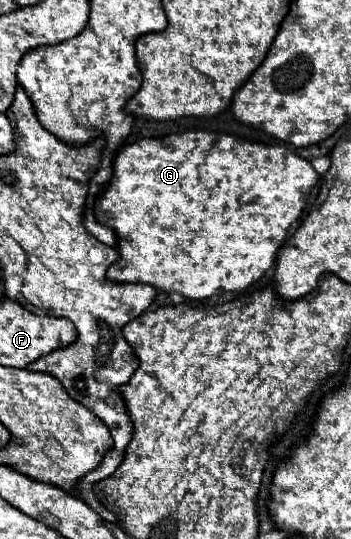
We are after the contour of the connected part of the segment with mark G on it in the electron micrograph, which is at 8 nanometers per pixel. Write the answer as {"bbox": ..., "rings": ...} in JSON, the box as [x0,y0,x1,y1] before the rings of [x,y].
{"bbox":[94,130,318,300],"rings":[[[190,130],[184,134],[174,134],[166,138],[142,138],[130,146],[124,146],[122,150],[116,152],[114,162],[112,162],[112,178],[110,182],[102,188],[102,192],[96,198],[94,214],[96,220],[102,226],[108,226],[114,230],[118,242],[116,250],[120,258],[108,268],[106,278],[112,282],[132,282],[132,284],[150,284],[162,292],[178,292],[188,300],[210,300],[216,294],[222,292],[244,292],[248,290],[256,280],[264,276],[264,272],[274,264],[276,252],[282,244],[282,240],[288,234],[288,228],[292,222],[296,222],[306,206],[306,198],[310,194],[310,188],[316,184],[318,172],[312,168],[312,164],[294,152],[290,152],[284,146],[266,146],[266,144],[256,144],[246,138],[228,134],[228,132],[216,132],[216,130]]]}

